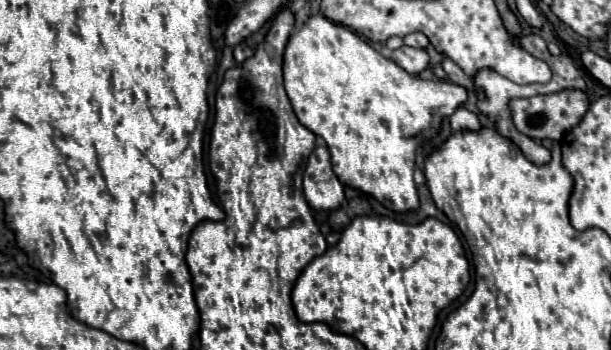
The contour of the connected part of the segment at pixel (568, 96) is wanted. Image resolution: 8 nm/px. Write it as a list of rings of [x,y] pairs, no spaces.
[[[564,89],[560,93],[534,95],[530,99],[512,99],[510,107],[514,115],[514,125],[520,133],[530,135],[532,139],[560,141],[570,129],[574,129],[582,121],[582,117],[590,109],[590,95],[588,91],[580,89]]]

